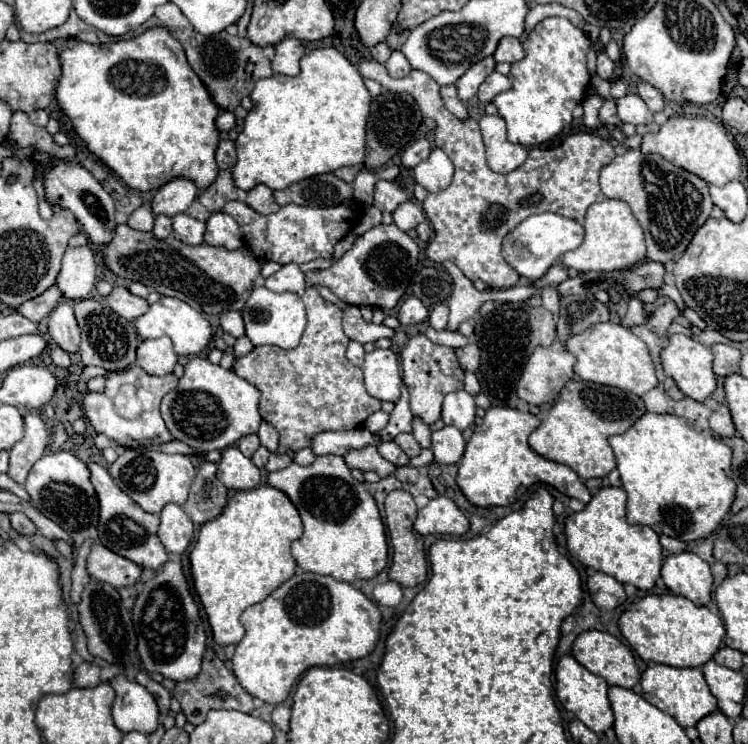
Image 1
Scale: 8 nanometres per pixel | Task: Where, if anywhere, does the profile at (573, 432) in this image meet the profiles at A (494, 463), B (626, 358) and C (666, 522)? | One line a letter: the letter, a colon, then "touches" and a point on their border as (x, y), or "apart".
A: touches (549, 458)
B: touches (610, 386)
C: touches (621, 433)

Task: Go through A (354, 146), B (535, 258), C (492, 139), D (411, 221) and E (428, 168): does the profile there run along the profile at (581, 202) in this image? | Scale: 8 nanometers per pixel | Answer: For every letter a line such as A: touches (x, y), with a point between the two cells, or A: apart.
A: touches (359, 72)
B: touches (519, 224)
C: touches (486, 158)
D: touches (423, 210)
E: touches (453, 171)

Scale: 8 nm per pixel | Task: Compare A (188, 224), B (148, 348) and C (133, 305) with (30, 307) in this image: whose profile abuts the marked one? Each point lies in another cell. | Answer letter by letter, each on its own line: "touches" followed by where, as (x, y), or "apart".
A: apart
B: apart
C: apart

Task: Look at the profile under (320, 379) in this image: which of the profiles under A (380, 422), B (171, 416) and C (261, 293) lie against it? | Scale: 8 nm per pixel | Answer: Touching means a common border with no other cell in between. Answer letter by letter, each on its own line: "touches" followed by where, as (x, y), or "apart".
A: touches (369, 416)
B: touches (255, 386)
C: touches (301, 335)

